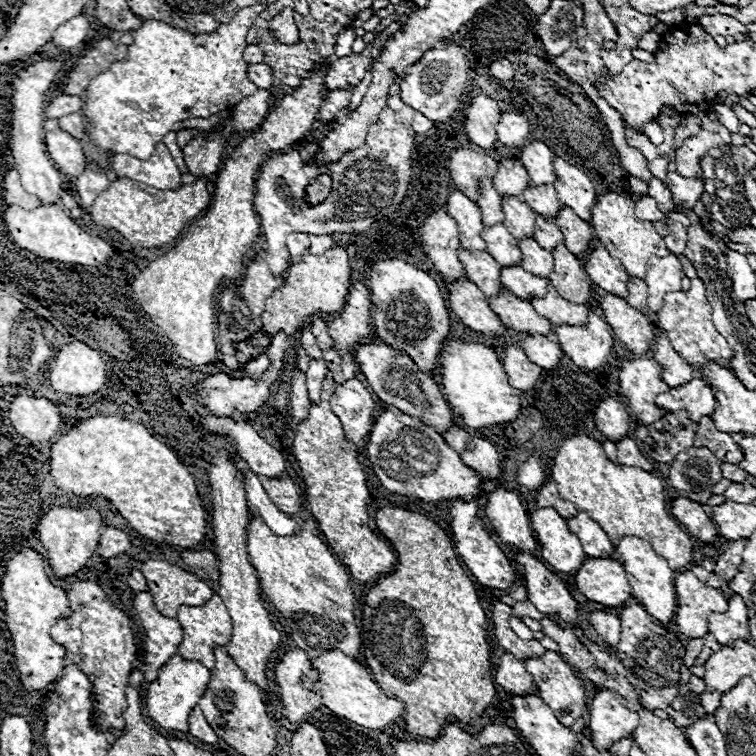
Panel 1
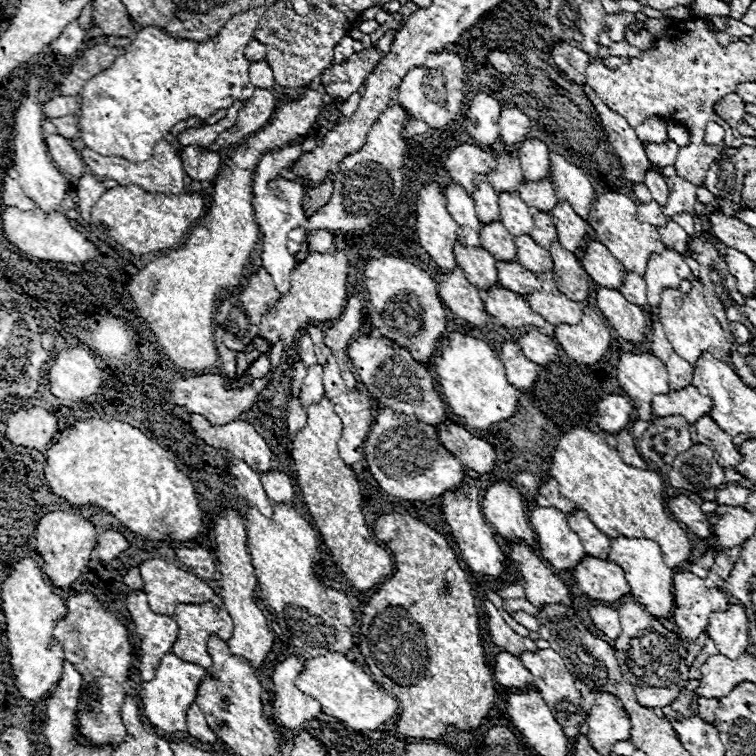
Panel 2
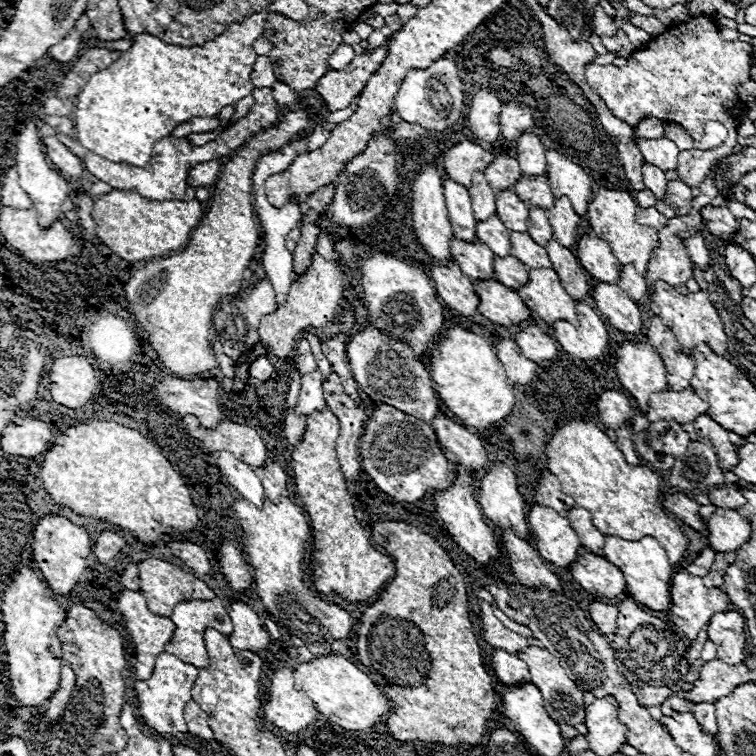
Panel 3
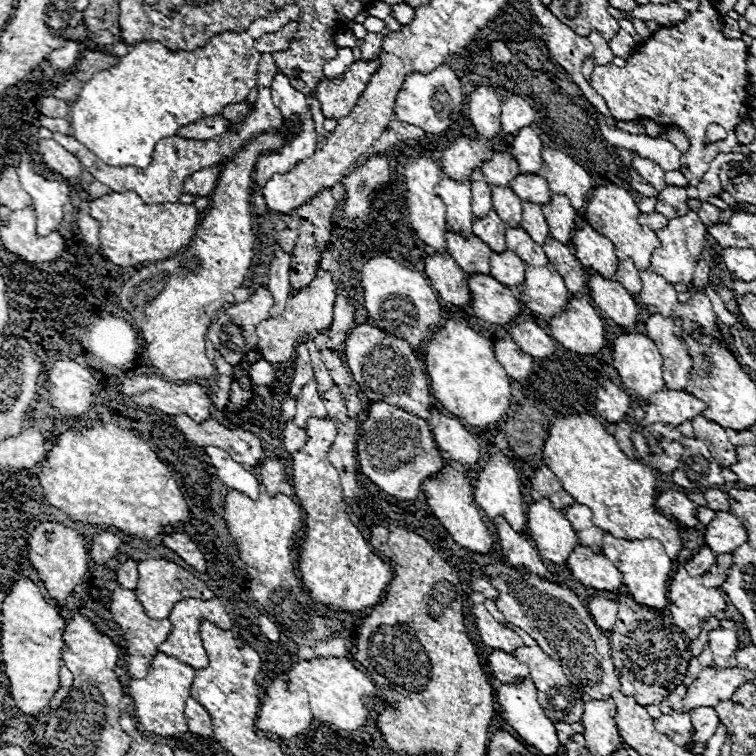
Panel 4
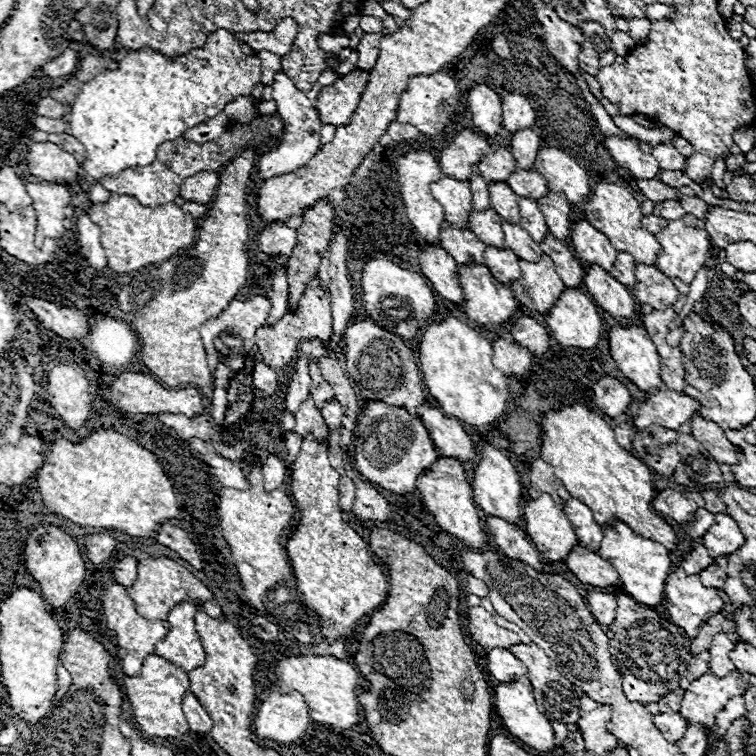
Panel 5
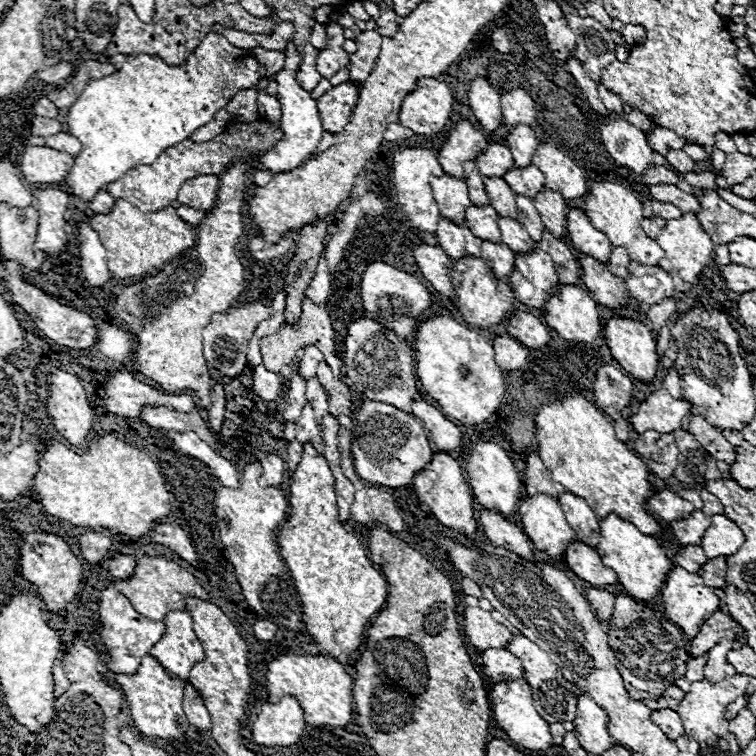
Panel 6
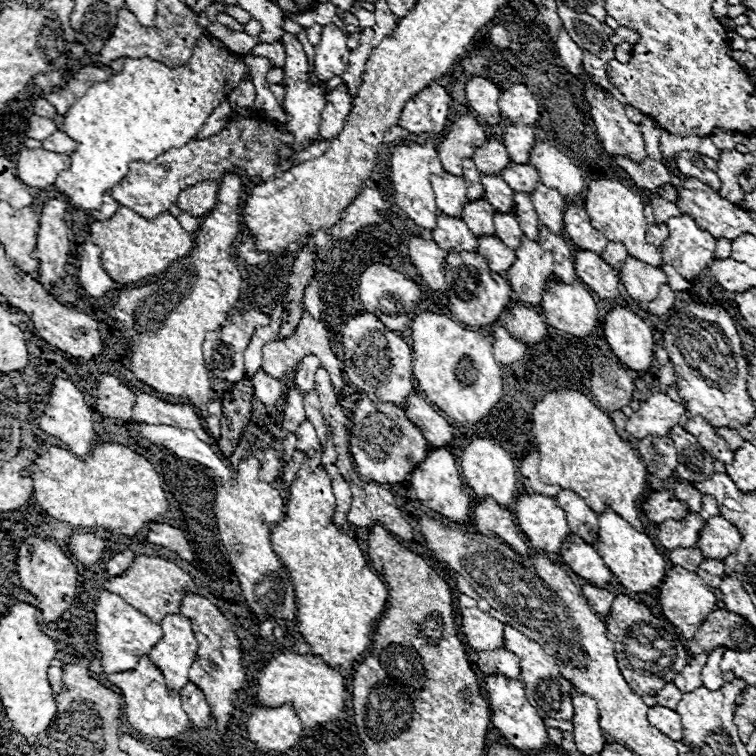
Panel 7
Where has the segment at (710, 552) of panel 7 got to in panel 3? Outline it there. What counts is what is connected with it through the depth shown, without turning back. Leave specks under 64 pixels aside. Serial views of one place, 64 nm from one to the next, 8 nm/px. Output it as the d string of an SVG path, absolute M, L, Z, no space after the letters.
M718 508L706 522L708 544L714 552L734 552L750 538L750 524L736 510Z

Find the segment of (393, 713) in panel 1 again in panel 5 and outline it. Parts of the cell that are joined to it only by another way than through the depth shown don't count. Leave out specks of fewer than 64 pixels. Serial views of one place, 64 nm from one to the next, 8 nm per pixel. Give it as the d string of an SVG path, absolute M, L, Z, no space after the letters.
M288 656L274 666L274 686L278 692L300 692L306 698L308 714L314 722L332 724L342 730L358 724L360 720L360 704L356 688L360 686L362 676L348 664L334 656Z

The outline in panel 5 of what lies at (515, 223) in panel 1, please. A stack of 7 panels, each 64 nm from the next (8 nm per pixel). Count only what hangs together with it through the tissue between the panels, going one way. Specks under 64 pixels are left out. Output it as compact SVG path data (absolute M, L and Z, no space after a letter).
M488 182L490 188L490 200L492 208L498 212L502 220L510 220L518 224L520 220L520 208L518 208L518 196L510 190L506 182Z

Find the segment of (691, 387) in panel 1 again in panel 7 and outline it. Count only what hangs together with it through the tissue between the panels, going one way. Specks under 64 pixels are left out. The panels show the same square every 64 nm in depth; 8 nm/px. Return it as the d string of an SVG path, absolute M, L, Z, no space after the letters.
M654 392L638 412L626 420L628 436L642 440L646 436L666 436L666 432L678 424L686 406L670 400L662 392Z

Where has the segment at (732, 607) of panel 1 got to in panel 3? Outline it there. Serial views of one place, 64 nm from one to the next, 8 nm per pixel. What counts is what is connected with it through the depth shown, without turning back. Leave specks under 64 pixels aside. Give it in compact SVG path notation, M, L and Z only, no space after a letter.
M734 612L714 614L708 624L708 640L716 646L716 654L726 664L740 664L746 648L744 618Z

